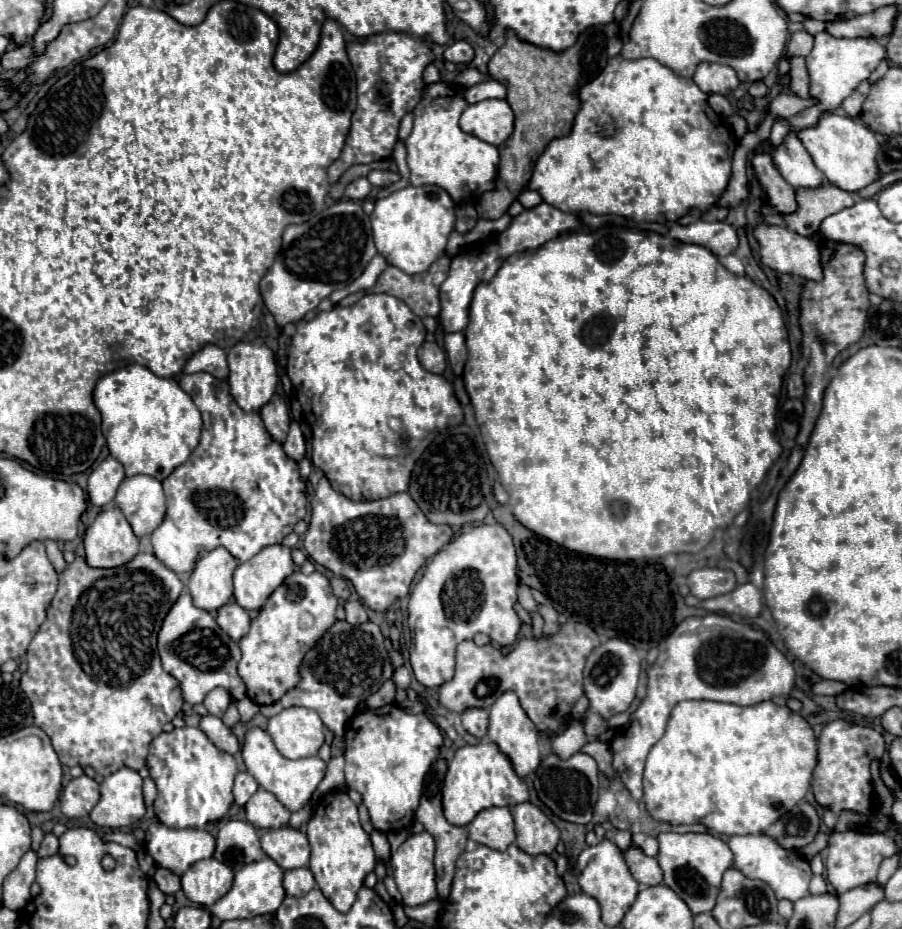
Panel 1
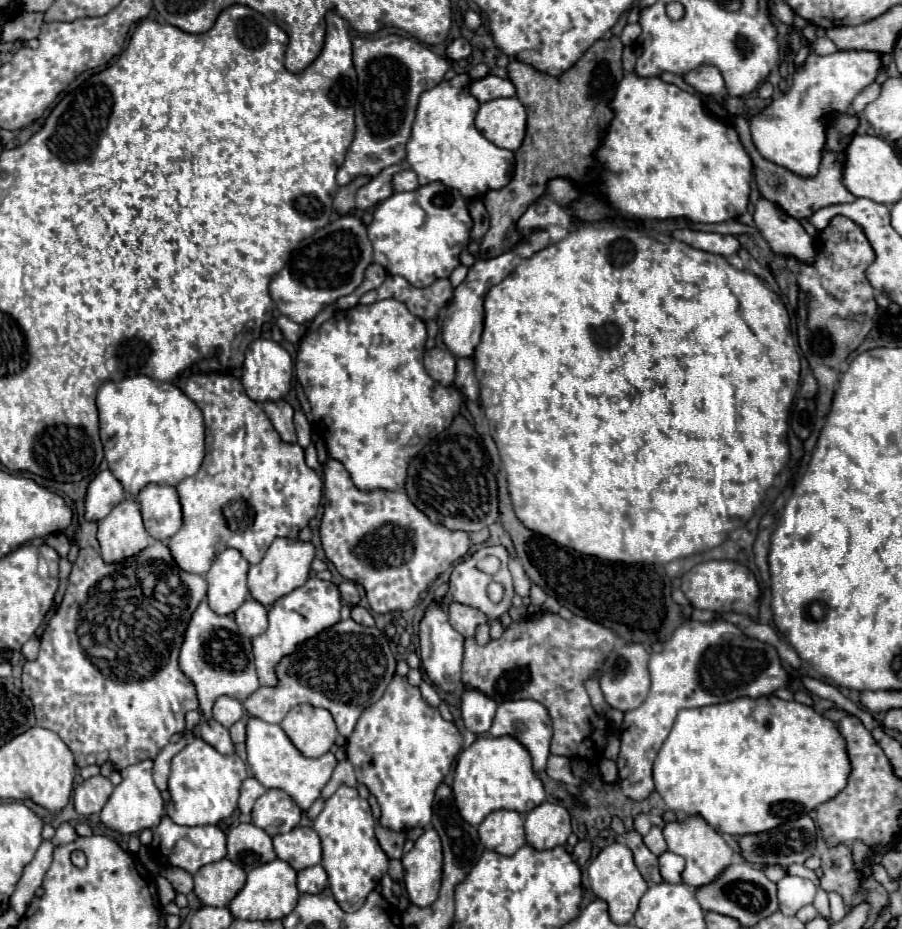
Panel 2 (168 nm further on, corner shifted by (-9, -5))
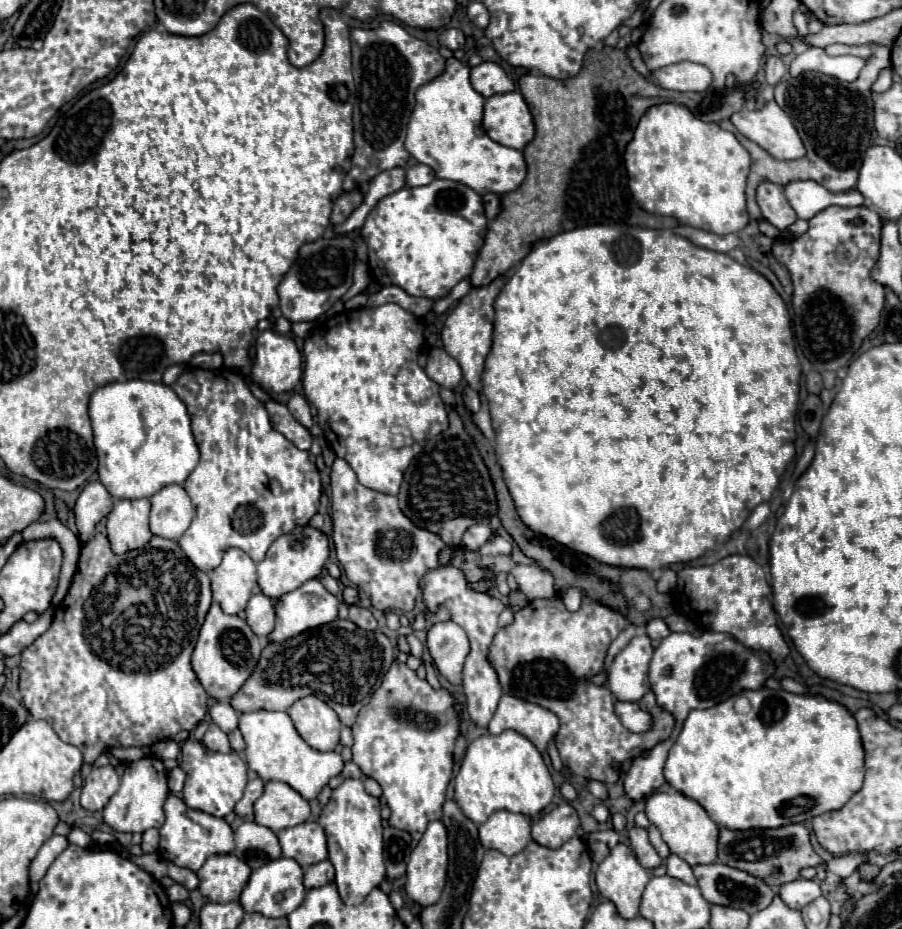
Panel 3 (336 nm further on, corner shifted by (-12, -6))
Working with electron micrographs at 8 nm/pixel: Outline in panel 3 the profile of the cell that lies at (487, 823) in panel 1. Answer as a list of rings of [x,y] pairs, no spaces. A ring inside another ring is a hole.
[[[508,810],[494,812],[484,824],[478,826],[480,842],[484,848],[494,848],[506,856],[514,856],[532,840],[530,818]]]

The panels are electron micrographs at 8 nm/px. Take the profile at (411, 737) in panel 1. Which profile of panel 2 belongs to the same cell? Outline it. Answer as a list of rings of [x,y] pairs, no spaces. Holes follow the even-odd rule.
[[[395,675],[385,695],[367,707],[351,737],[347,739],[347,759],[355,767],[357,781],[377,797],[381,807],[379,823],[393,831],[427,827],[431,821],[431,803],[437,785],[449,773],[461,751],[457,727],[429,707],[419,687],[411,687],[407,677]]]

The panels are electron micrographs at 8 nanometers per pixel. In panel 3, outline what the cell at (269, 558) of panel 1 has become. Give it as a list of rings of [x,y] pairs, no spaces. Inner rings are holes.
[[[310,524],[296,526],[292,532],[282,534],[270,546],[266,558],[258,564],[258,584],[268,598],[280,598],[282,594],[302,586],[306,580],[318,578],[328,556],[330,556],[330,542],[320,530],[312,528]]]

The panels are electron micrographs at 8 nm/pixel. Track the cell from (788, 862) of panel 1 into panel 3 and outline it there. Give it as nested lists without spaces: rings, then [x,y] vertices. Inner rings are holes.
[[[796,880],[796,882],[790,882],[790,884],[784,884],[780,890],[778,890],[780,898],[792,906],[792,908],[804,908],[806,904],[810,904],[812,900],[820,898],[822,896],[822,890],[820,886],[814,882],[814,880]]]

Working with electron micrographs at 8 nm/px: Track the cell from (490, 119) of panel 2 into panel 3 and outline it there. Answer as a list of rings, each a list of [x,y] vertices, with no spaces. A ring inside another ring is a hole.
[[[518,90],[490,96],[482,126],[494,142],[514,150],[524,150],[534,138],[534,120]]]

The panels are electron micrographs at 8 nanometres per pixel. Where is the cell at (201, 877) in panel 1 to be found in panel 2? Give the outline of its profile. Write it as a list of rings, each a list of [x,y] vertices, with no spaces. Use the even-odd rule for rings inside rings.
[[[227,857],[201,867],[195,875],[195,893],[209,907],[227,907],[245,885],[245,871]]]

